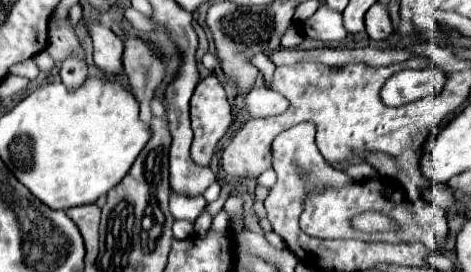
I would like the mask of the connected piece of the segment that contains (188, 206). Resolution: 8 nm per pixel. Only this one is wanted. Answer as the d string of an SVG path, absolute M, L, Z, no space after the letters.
M172 195L170 197L170 211L174 219L184 219L184 221L196 221L198 215L204 211L206 201L202 195L198 197L180 197Z

